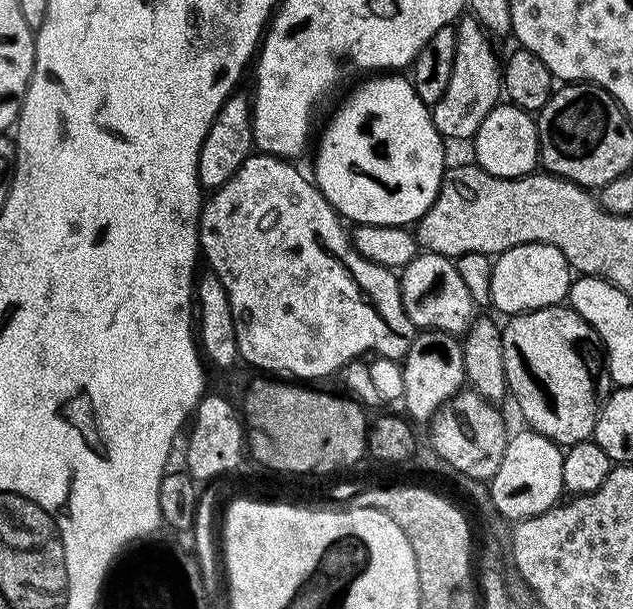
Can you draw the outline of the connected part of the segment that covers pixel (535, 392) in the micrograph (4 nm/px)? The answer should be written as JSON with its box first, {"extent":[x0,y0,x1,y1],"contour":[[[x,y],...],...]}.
{"extent":[501,304,611,448],"contour":[[[565,304],[515,314],[506,322],[509,323],[501,326],[503,372],[507,372],[508,397],[511,402],[513,398],[518,412],[525,417],[524,425],[547,436],[562,448],[590,441],[597,417],[601,414],[603,395],[611,386],[605,364],[605,348],[601,345],[601,337],[597,335],[595,328],[591,328],[587,320],[580,318]]]}

